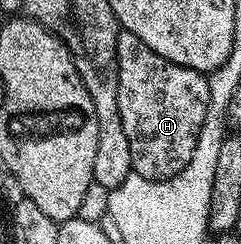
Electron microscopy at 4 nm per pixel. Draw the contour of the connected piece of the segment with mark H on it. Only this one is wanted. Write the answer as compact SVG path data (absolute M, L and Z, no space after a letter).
M122 30L119 40L115 40L115 56L119 68L119 120L123 120L123 133L131 147L133 173L152 182L173 178L191 164L203 120L209 115L209 79L197 70L163 60L163 56L151 52L135 32Z

